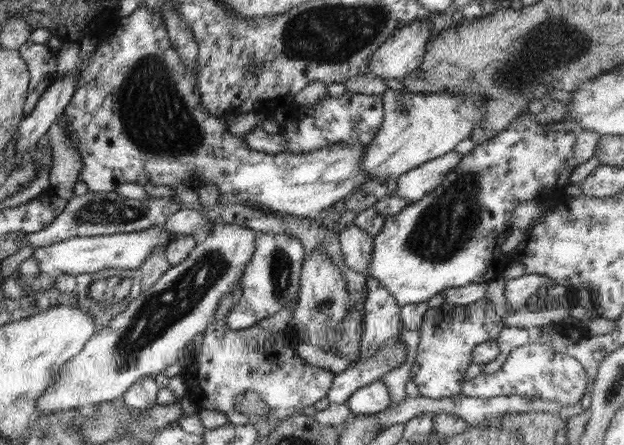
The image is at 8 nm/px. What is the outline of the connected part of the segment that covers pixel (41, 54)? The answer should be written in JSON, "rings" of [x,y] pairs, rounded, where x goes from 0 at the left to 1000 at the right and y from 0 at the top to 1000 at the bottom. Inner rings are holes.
{"rings":[[[50,90],[38,97],[29,115],[46,157],[46,196],[43,202],[43,222],[37,238],[38,258],[43,258],[53,249],[64,216],[93,175],[93,115],[88,117]]]}

